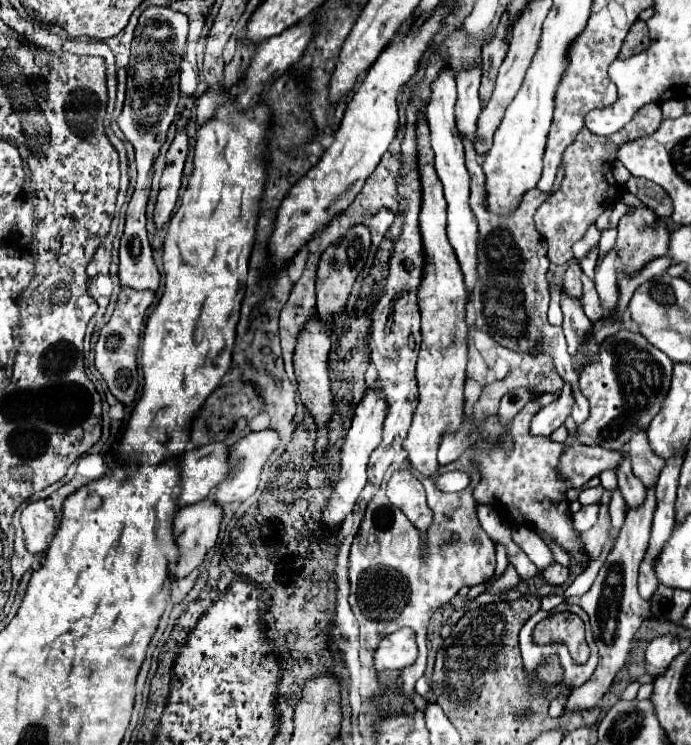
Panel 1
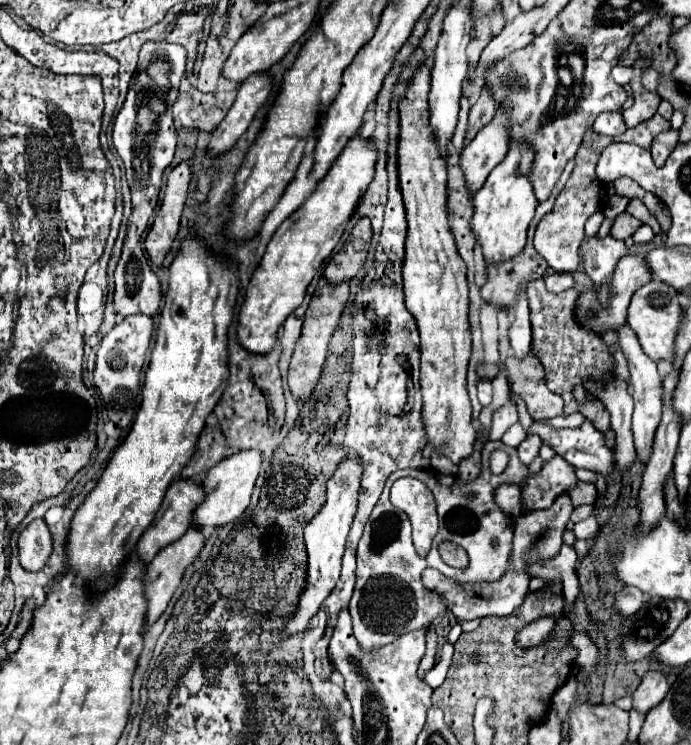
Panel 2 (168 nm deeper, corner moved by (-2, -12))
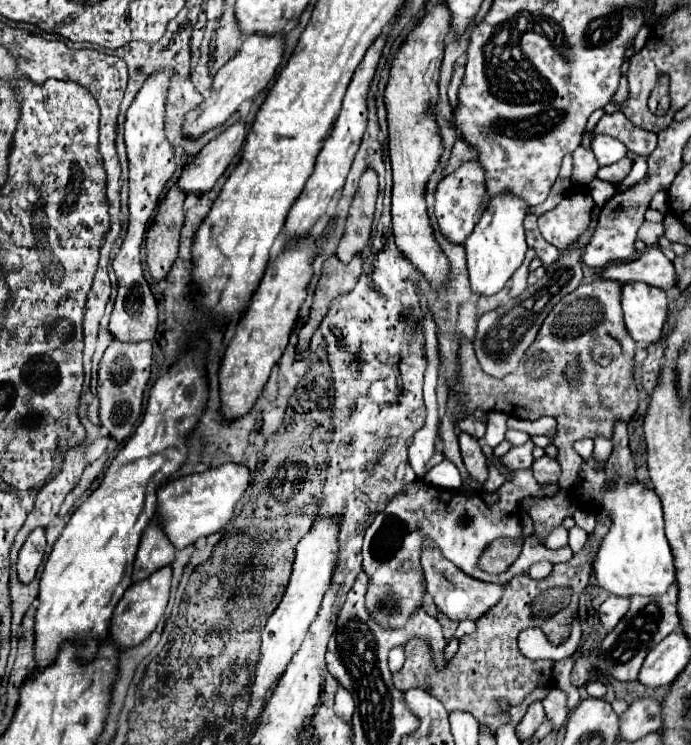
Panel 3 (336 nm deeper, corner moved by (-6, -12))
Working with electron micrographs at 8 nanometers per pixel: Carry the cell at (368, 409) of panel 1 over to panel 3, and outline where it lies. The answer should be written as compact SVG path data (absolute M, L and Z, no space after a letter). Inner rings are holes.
M327 516L327 518L315 520L311 530L297 544L293 574L287 584L285 596L283 596L281 604L277 606L277 610L269 616L267 626L263 628L259 666L257 666L255 682L253 682L253 690L251 690L251 706L247 710L247 726L259 718L261 702L271 696L273 686L283 676L291 656L299 650L309 626L313 624L313 620L319 614L321 600L331 586L333 570L337 566L337 552L339 552L339 542L337 542L339 540L339 524L337 522L339 522L337 516Z

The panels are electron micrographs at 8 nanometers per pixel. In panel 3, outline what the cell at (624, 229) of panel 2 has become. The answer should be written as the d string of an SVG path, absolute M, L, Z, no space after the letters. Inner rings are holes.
M643 222L641 224L641 228L639 228L639 232L637 232L637 238L639 240L643 240L647 246L651 246L651 244L655 244L657 242L657 238L663 234L663 224L653 224L653 222Z

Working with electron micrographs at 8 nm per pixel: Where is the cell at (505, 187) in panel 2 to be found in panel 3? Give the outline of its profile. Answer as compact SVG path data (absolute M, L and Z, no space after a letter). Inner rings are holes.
M511 192L493 196L489 200L489 204L483 208L479 220L475 222L473 232L465 240L467 268L469 268L469 280L471 280L473 292L491 296L491 294L503 290L505 282L521 266L525 252L527 252L525 228L523 228L523 220L527 214L529 214L527 202Z

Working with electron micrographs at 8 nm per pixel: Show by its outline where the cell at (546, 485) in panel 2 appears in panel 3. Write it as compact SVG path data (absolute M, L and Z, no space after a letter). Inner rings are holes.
M543 456L539 460L533 462L531 466L533 470L533 476L539 484L547 486L547 484L557 484L559 482L559 476L561 476L561 466L557 460L549 458L549 456Z

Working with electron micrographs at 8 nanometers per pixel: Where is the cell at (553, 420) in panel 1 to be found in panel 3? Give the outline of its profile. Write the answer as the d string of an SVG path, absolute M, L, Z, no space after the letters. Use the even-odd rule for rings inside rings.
M529 440L529 442L525 442L523 446L511 448L501 460L503 460L503 464L505 464L507 468L511 468L511 470L531 468L531 464L533 464L533 454L531 454L533 448L535 448L535 444L533 444L533 440Z

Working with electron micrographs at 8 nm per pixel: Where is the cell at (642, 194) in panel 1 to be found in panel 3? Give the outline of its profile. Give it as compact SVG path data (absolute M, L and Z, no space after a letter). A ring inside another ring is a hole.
M621 158L617 164L611 164L609 168L599 168L597 176L601 180L609 180L609 182L617 184L617 182L621 182L631 172L631 166L633 166L631 158Z

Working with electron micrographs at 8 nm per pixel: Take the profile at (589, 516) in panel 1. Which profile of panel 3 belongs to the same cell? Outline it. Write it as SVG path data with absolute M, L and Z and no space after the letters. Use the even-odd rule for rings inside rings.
M557 526L557 528L545 538L545 546L547 546L547 548L553 548L553 550L567 546L567 544L569 544L569 542L567 542L567 534L569 534L569 532L567 532L563 526Z

